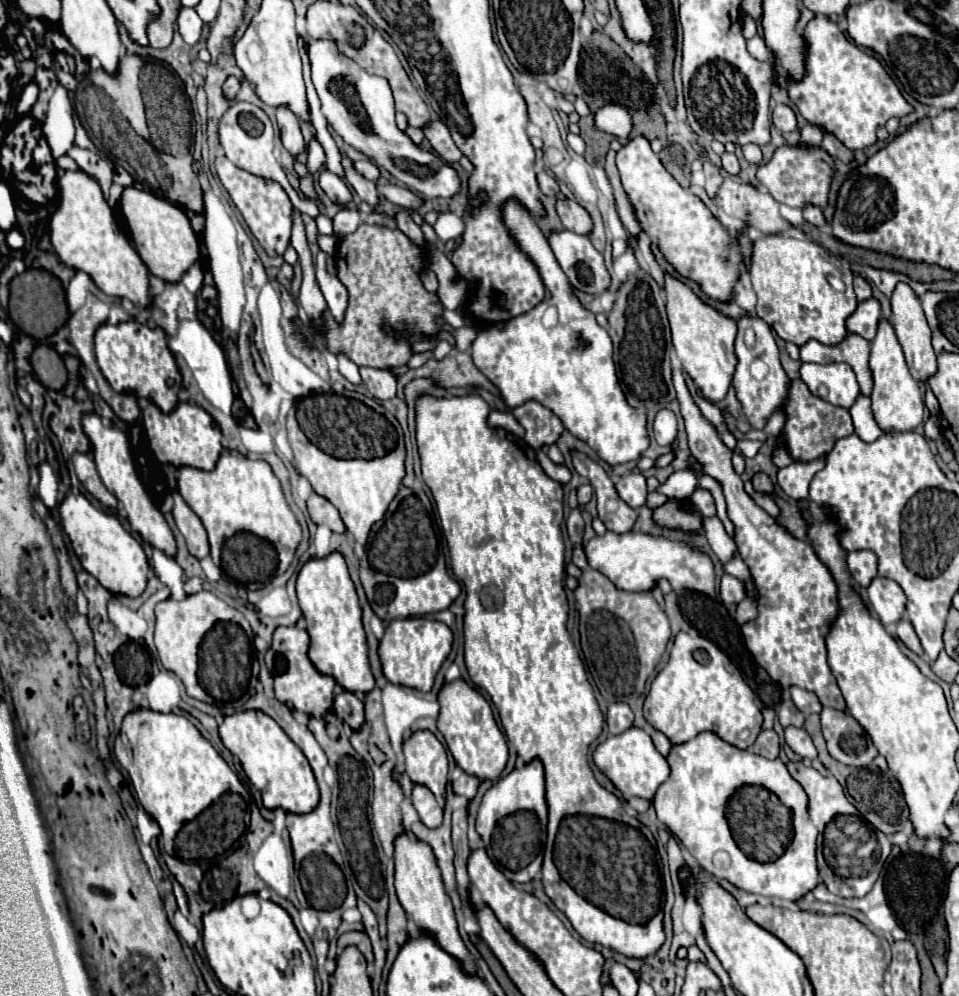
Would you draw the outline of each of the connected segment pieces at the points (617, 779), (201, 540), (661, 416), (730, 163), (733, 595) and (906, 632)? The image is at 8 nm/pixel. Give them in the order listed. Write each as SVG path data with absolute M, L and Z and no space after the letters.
M630 727L620 735L610 735L594 749L594 763L596 767L616 785L618 791L626 797L642 797L652 801L656 789L668 779L670 767L668 761L656 751L648 733L638 727Z
M174 493L174 521L176 527L180 529L180 533L186 539L186 547L188 551L196 557L196 559L204 559L210 555L210 545L208 545L208 537L206 537L206 529L200 521L200 517L186 505L186 501Z
M660 409L654 417L654 437L658 441L658 445L666 447L672 445L676 439L676 415L670 409Z
M728 151L722 155L722 167L724 167L730 175L738 175L738 171L740 171L736 155L734 155L734 153L728 153Z
M724 575L720 582L720 597L724 604L740 603L746 597L746 587L732 575Z
M904 615L902 619L900 619L900 623L898 623L898 637L900 637L900 641L908 647L908 649L912 649L914 653L918 653L920 657L924 655L924 649L922 649L922 645L920 645L920 639L918 639L918 635L916 635L916 631L914 631L914 627L912 627L912 623L910 623L910 619Z

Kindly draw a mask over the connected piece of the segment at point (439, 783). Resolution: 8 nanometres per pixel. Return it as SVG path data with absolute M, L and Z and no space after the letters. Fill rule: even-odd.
M416 731L410 741L404 743L406 773L412 783L426 785L444 803L448 783L448 757L442 743L430 731Z

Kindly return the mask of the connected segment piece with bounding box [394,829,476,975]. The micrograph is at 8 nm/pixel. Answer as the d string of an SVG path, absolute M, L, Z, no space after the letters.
M404 829L402 833L398 833L394 837L394 865L396 865L396 893L398 893L398 899L404 907L404 911L412 917L412 921L416 923L416 927L420 931L432 933L436 937L438 945L442 949L446 949L448 953L452 953L456 959L460 959L462 965L466 967L466 971L470 971L474 975L476 965L468 959L466 947L460 939L456 917L454 917L454 907L444 889L442 873L436 863L432 847L428 843L416 839L412 831Z

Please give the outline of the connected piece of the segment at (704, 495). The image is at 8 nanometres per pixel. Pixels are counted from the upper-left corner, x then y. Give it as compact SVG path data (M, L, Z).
M698 487L698 489L692 493L690 501L696 505L696 509L698 509L704 517L714 517L714 515L716 515L714 499L712 499L712 495L710 495L708 491L704 491L704 489Z

